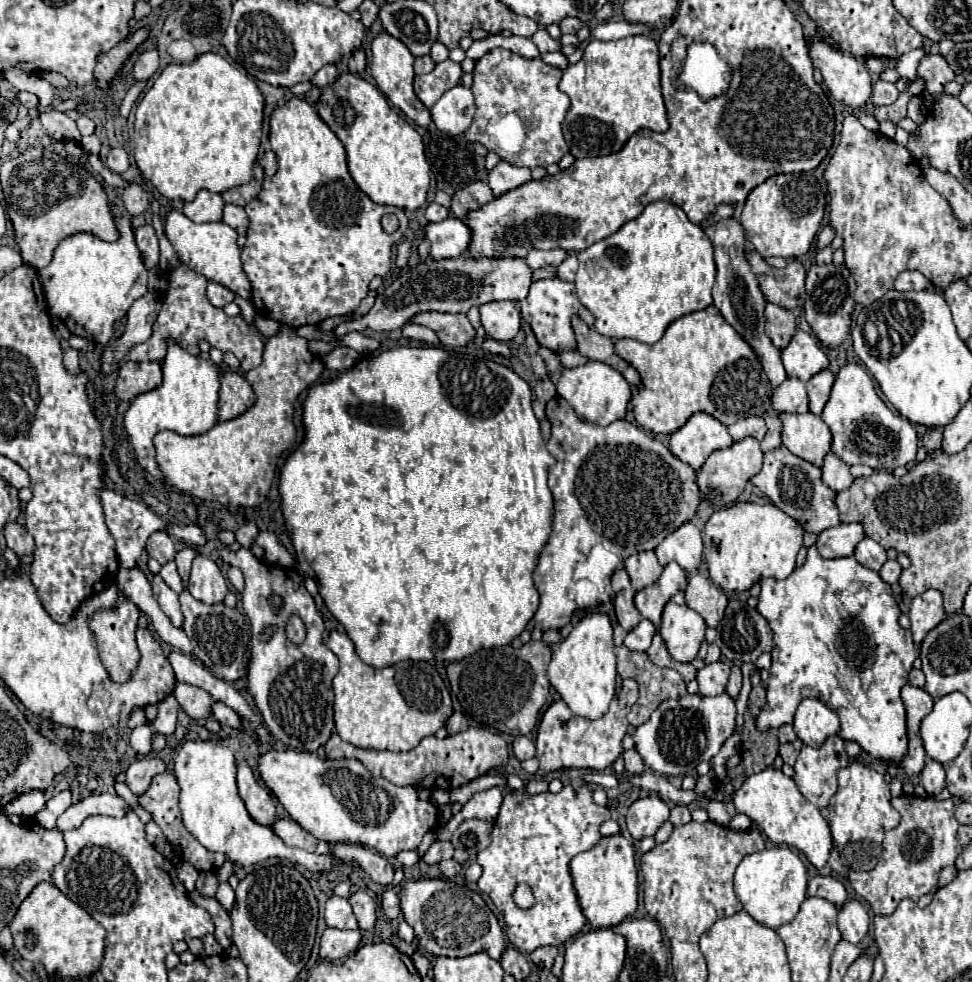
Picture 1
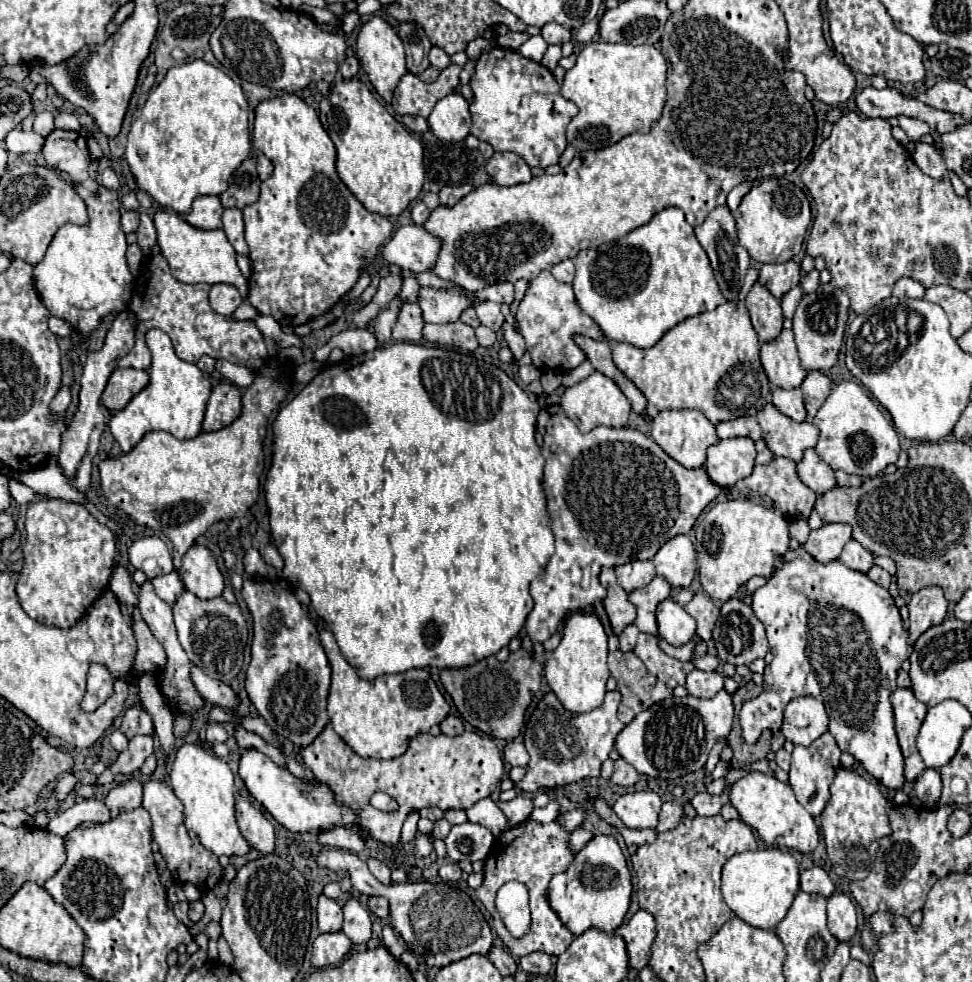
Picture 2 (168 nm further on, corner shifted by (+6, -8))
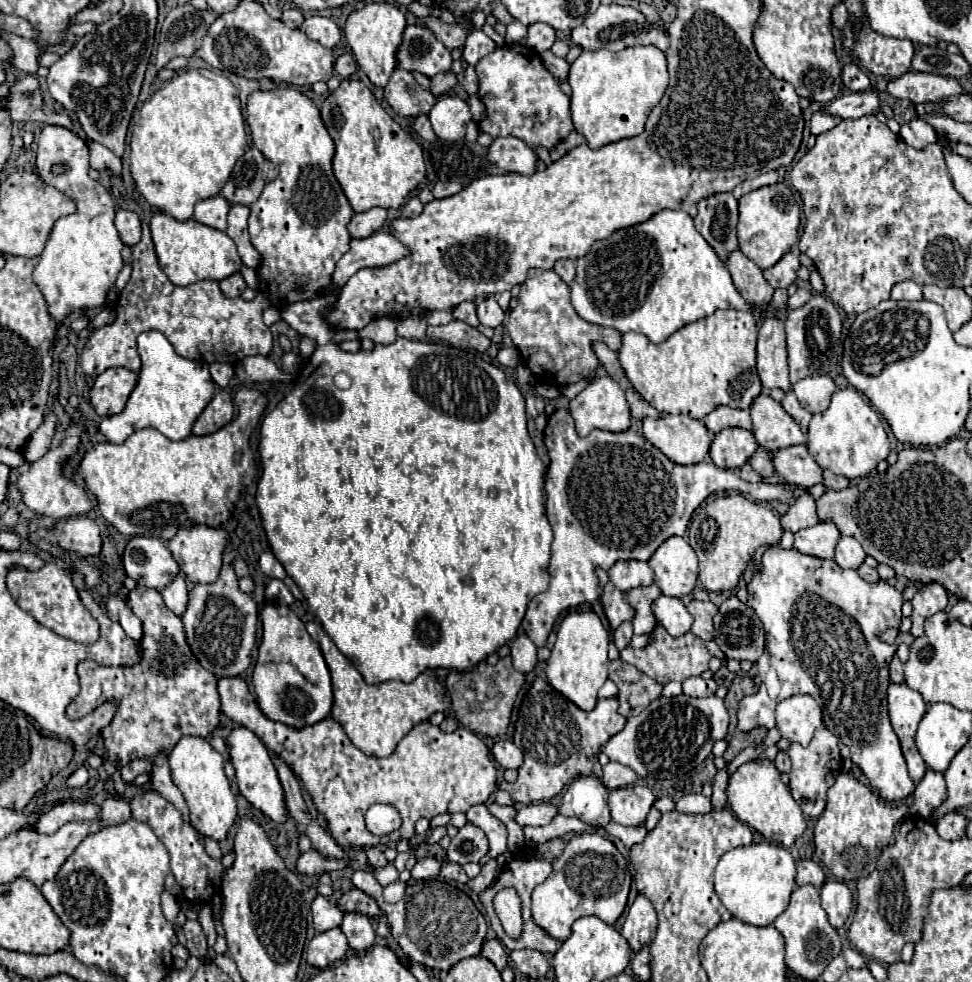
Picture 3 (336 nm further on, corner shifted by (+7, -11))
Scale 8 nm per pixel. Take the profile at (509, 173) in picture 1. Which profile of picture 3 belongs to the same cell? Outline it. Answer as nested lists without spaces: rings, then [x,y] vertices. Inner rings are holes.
[[[505,136],[495,138],[489,146],[489,160],[503,168],[505,172],[517,172],[531,176],[535,172],[537,154],[519,138]]]

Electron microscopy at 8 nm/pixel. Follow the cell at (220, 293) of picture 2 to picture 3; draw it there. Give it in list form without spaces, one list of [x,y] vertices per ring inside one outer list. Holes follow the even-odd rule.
[[[235,272],[235,274],[231,274],[229,278],[221,280],[221,282],[219,282],[219,286],[221,286],[223,294],[225,294],[225,296],[231,296],[231,298],[241,296],[241,294],[243,294],[243,290],[247,288],[247,284],[245,284],[245,280],[243,280],[241,272]]]

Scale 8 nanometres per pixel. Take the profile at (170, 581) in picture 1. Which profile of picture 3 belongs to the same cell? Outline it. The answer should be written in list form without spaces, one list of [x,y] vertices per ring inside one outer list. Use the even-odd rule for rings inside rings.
[[[183,574],[177,576],[163,592],[161,592],[165,604],[169,610],[173,610],[177,616],[183,616],[183,612],[187,610],[189,604],[189,592],[187,592],[187,584]]]

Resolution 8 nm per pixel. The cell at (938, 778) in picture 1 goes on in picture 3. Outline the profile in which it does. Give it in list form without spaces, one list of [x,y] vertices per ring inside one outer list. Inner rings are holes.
[[[927,770],[923,780],[917,784],[913,796],[915,796],[915,802],[909,808],[909,814],[915,818],[927,820],[931,816],[931,812],[935,808],[939,808],[943,804],[943,800],[947,798],[947,786],[945,786],[943,774],[935,772],[935,770]]]

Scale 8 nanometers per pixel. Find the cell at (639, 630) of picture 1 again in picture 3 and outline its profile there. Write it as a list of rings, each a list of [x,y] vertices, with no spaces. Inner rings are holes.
[[[623,622],[619,624],[615,630],[613,630],[613,642],[619,650],[623,650],[629,642],[631,642],[631,636],[633,636],[633,626],[631,622]]]

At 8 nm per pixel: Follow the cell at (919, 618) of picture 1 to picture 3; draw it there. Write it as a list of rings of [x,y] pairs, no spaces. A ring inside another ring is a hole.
[[[937,582],[923,584],[917,590],[917,594],[913,596],[911,602],[913,602],[913,614],[911,614],[913,628],[911,628],[911,634],[913,636],[923,636],[925,620],[929,616],[933,616],[935,612],[945,610],[945,606],[947,606],[947,590]]]

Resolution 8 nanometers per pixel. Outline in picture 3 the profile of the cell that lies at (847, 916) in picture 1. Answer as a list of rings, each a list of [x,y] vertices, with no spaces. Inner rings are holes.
[[[827,880],[821,890],[821,906],[825,908],[829,922],[835,928],[841,928],[843,922],[847,920],[849,912],[851,912],[851,904],[853,904],[853,896],[851,890],[843,884],[843,882],[835,882],[835,880]]]

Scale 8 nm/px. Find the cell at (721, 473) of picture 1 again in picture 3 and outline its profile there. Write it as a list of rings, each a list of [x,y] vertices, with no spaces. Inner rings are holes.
[[[723,428],[715,434],[709,456],[719,468],[741,468],[759,448],[751,430]]]

